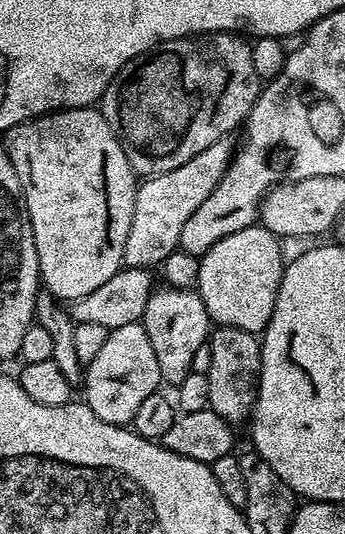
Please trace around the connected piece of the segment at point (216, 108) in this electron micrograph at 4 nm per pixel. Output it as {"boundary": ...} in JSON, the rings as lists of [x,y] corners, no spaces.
{"boundary":[[[212,32],[162,42],[129,60],[103,93],[101,109],[136,175],[150,176],[181,168],[197,152],[205,152],[209,144],[238,131],[246,123],[260,89],[261,79],[253,72],[250,45],[238,33]]]}

